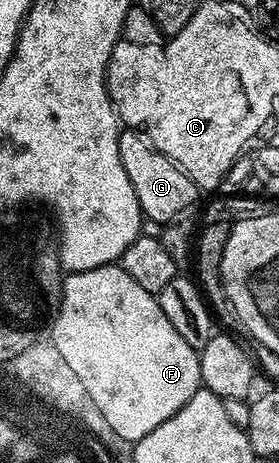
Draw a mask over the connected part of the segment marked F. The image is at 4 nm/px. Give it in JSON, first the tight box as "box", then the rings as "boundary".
{"box":[49,266,200,444],"boundary":[[[122,266],[94,267],[88,271],[77,271],[68,274],[62,280],[62,296],[58,300],[57,306],[59,306],[59,312],[55,315],[55,324],[49,327],[50,342],[55,342],[54,354],[68,362],[70,368],[73,369],[73,373],[77,373],[78,380],[84,385],[85,391],[93,399],[93,405],[101,411],[105,421],[109,421],[110,428],[118,436],[127,438],[131,444],[136,444],[141,437],[153,433],[153,429],[157,429],[157,425],[169,421],[169,417],[173,417],[178,413],[200,391],[199,352],[193,350],[189,345],[189,341],[185,341],[185,337],[181,337],[181,333],[177,333],[177,329],[173,329],[169,317],[165,317],[165,313],[161,309],[158,298],[152,292],[141,289],[141,285],[137,285],[137,281],[133,281],[133,277],[129,277],[129,273],[125,273]]]}

